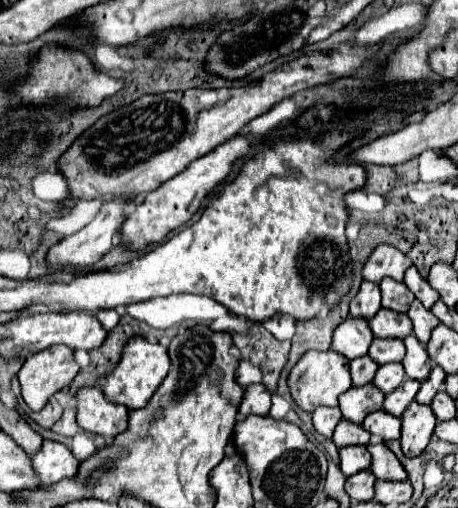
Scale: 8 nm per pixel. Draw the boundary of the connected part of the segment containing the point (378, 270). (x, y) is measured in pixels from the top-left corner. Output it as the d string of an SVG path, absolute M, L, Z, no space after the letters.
M379 245L365 263L363 277L373 283L379 283L383 277L393 277L395 281L403 281L403 273L411 265L413 265L411 259L399 249L391 245Z

